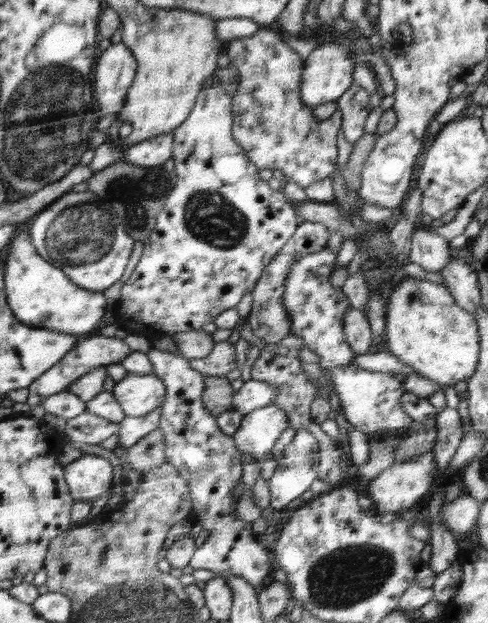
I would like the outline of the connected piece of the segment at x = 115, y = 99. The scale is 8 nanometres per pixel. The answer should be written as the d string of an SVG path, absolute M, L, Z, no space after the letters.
M106 44L95 66L95 96L99 113L118 114L125 108L138 64L125 44Z

